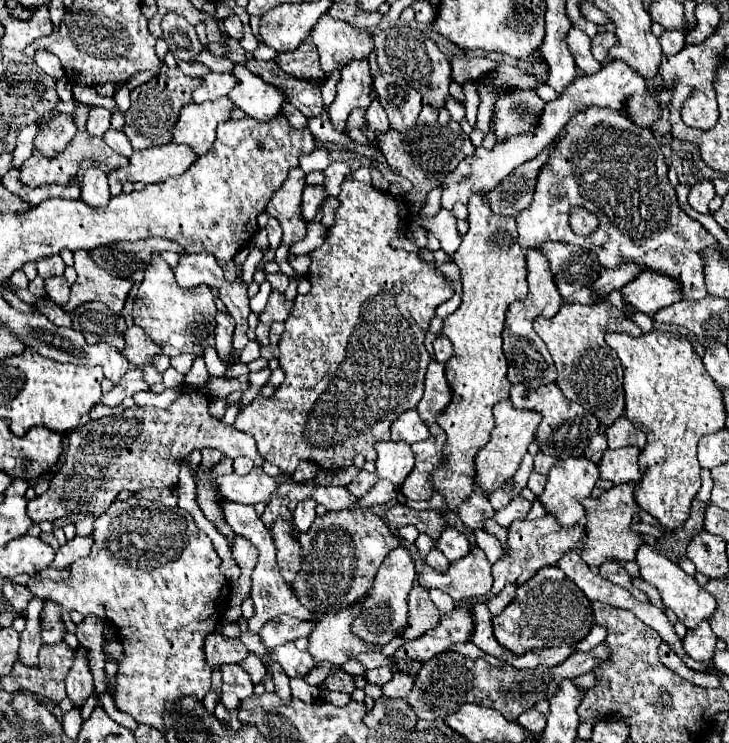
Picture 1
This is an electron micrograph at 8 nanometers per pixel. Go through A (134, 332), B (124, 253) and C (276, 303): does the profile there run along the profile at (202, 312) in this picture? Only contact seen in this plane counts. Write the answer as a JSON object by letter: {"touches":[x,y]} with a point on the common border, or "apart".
{"A":{"touches":[149,336]},"B":{"touches":[149,264]},"C":"apart"}

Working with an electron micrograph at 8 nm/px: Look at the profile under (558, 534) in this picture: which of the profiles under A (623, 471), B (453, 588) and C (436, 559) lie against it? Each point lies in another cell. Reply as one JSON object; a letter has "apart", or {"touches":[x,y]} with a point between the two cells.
{"A":"apart","B":{"touches":[492,583]},"C":"apart"}

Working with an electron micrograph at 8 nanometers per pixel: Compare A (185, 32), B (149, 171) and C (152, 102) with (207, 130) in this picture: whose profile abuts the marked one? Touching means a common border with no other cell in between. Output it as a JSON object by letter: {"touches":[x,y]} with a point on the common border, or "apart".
{"A":"apart","B":{"touches":[186,145]},"C":{"touches":[177,119]}}

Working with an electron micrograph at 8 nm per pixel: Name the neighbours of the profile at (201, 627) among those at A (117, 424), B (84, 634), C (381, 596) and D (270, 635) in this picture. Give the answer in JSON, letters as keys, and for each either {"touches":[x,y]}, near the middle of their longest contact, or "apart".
{"A":{"touches":[107,510]},"B":{"touches":[97,617]},"C":"apart","D":"apart"}

